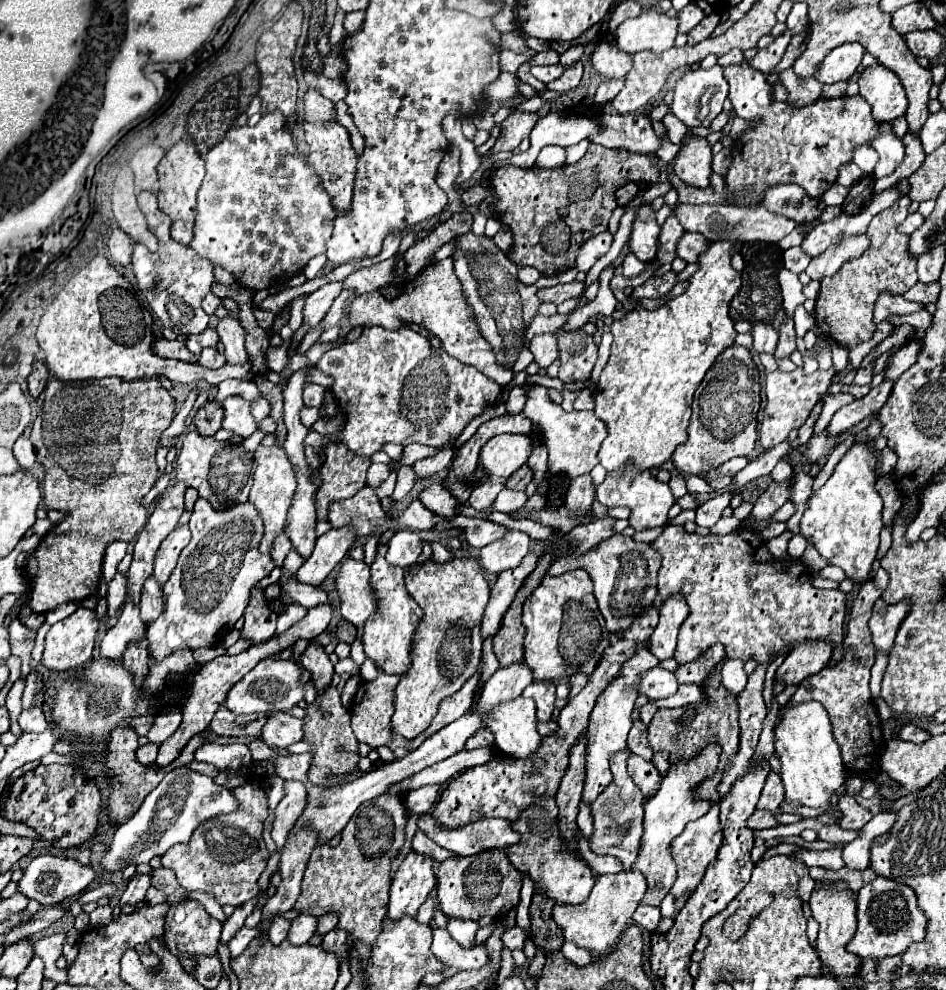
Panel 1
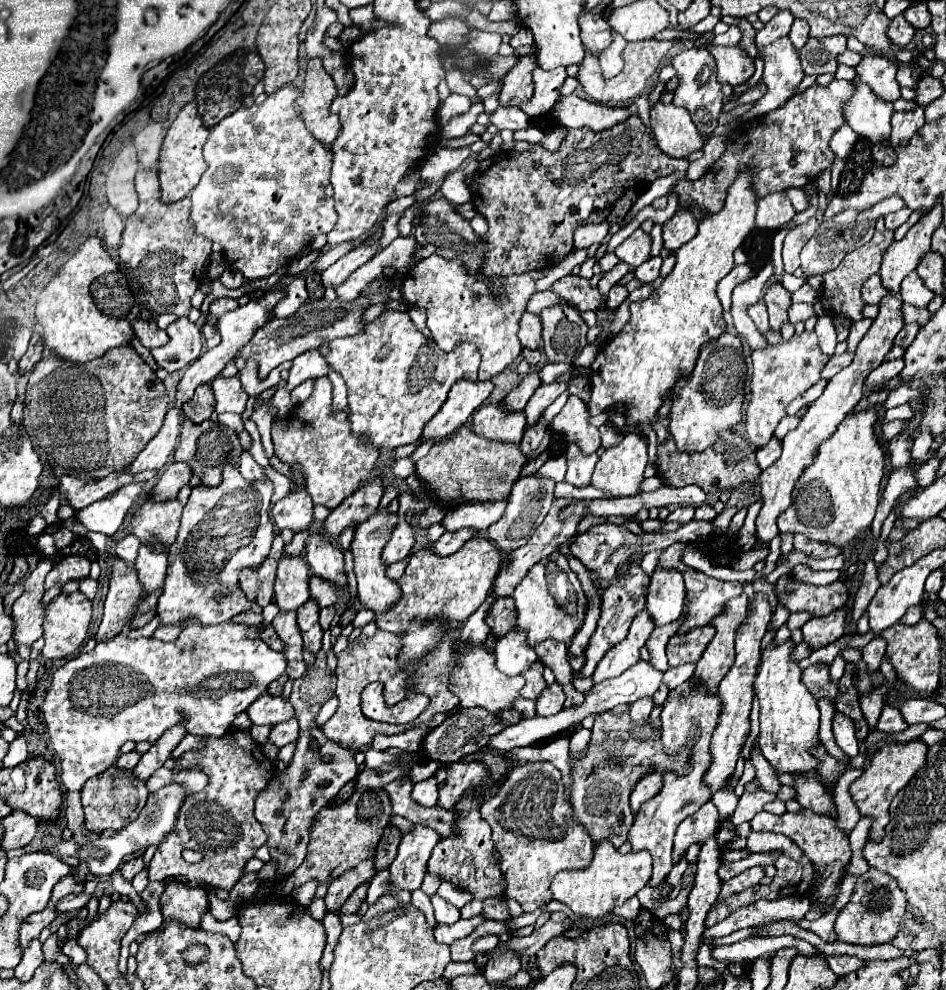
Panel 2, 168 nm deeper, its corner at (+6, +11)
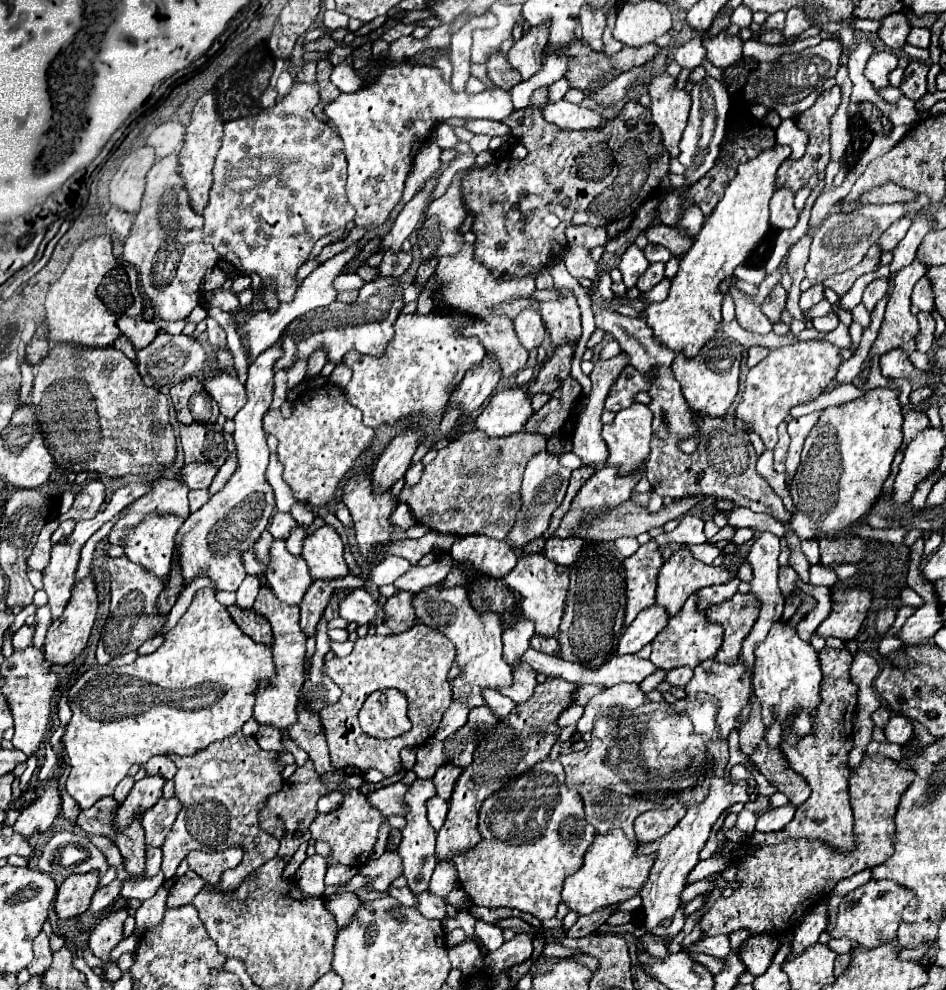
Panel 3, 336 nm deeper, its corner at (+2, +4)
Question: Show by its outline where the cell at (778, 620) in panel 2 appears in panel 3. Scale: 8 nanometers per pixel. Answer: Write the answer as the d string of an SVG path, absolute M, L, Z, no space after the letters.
M782 566L780 568L780 576L778 576L778 584L780 584L780 590L784 596L792 594L794 588L796 588L796 580L798 580L798 574L790 568L790 566Z

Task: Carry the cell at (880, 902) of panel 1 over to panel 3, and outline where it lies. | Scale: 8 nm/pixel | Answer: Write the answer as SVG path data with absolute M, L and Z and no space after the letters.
M870 880L868 884L848 892L838 908L838 920L830 934L830 938L850 938L854 944L872 948L876 944L882 944L884 940L892 940L896 936L898 924L900 924L900 912L902 908L912 900L912 890L892 882L892 880Z

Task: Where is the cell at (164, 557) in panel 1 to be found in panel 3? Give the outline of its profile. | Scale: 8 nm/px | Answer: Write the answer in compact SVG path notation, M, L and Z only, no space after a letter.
M156 478L150 492L132 502L112 526L112 532L108 536L110 544L118 544L120 536L124 536L124 532L132 528L132 524L138 524L148 512L176 514L188 518L188 486L172 478Z

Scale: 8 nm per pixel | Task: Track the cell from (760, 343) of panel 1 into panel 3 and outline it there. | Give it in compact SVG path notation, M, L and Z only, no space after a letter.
M732 286L730 296L734 298L736 304L736 320L744 330L756 334L768 334L772 330L772 322L762 314L760 306L748 294Z

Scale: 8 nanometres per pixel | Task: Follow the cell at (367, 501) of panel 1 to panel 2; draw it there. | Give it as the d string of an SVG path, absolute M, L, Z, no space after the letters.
M320 377L316 379L314 393L290 413L292 427L284 431L280 425L272 425L274 453L284 463L300 461L312 501L328 509L336 509L346 497L370 481L374 463L380 455L378 449L372 449L372 445L362 445L356 437L352 437L346 417L348 411L332 411L332 383L328 377Z

